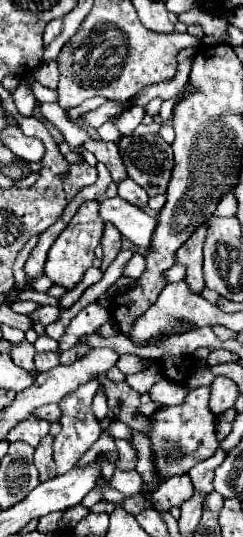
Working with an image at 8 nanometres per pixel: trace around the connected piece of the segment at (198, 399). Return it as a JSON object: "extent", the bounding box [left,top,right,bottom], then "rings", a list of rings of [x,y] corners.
{"extent":[148,387,218,481],"rings":[[[210,387],[190,389],[184,403],[162,407],[160,411],[152,415],[152,429],[148,437],[152,439],[152,449],[154,449],[154,459],[156,459],[156,469],[160,473],[160,481],[170,475],[188,473],[196,463],[216,453],[218,449],[216,415],[208,407],[208,395],[210,395]]]}

